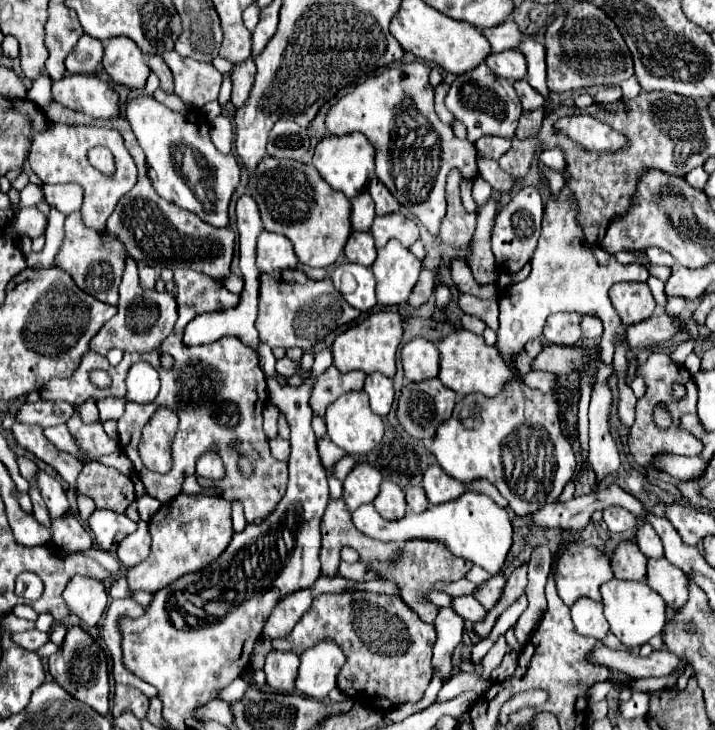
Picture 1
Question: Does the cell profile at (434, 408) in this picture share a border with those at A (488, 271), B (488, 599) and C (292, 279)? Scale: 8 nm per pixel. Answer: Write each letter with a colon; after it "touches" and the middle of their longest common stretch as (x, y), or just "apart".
A: apart
B: apart
C: apart

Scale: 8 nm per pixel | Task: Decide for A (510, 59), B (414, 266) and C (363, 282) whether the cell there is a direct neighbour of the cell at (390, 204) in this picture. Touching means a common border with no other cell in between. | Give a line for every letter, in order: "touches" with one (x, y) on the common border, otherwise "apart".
A: apart
B: apart
C: apart

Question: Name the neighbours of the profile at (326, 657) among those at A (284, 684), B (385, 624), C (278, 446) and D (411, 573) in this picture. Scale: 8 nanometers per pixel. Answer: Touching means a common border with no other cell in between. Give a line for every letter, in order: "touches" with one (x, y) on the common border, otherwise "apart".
A: touches (297, 674)
B: touches (341, 651)
C: apart
D: apart

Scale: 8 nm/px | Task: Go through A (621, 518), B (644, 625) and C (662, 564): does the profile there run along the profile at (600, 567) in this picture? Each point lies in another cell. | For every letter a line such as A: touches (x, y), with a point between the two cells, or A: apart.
A: apart
B: touches (599, 588)
C: apart

